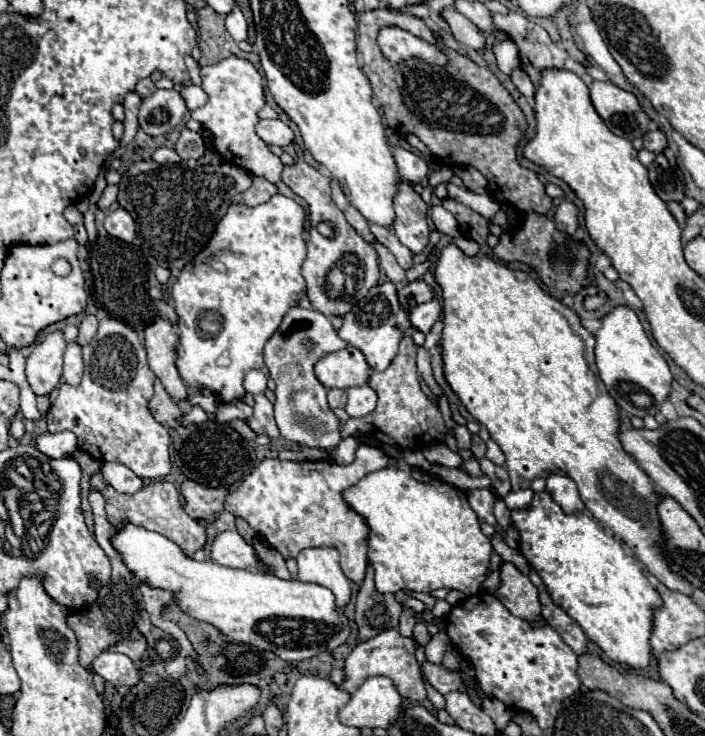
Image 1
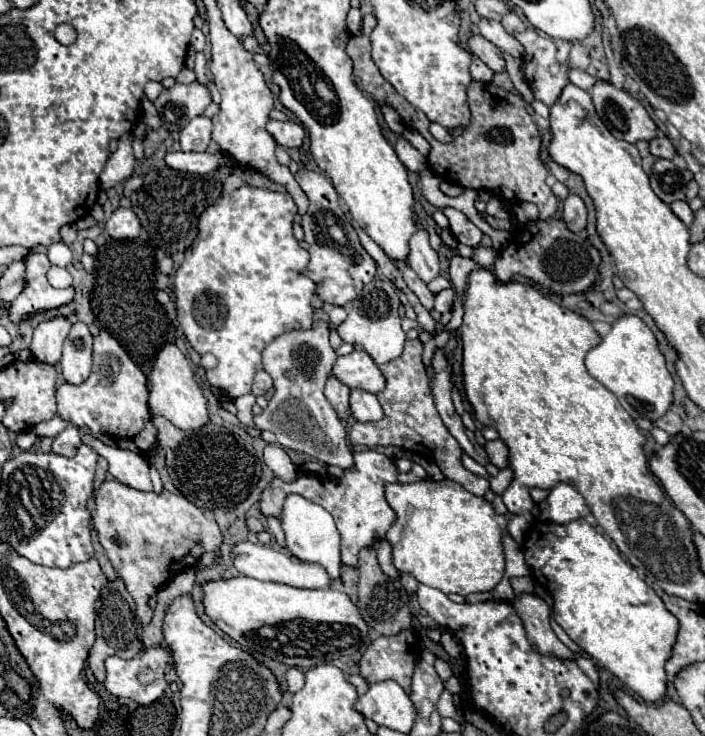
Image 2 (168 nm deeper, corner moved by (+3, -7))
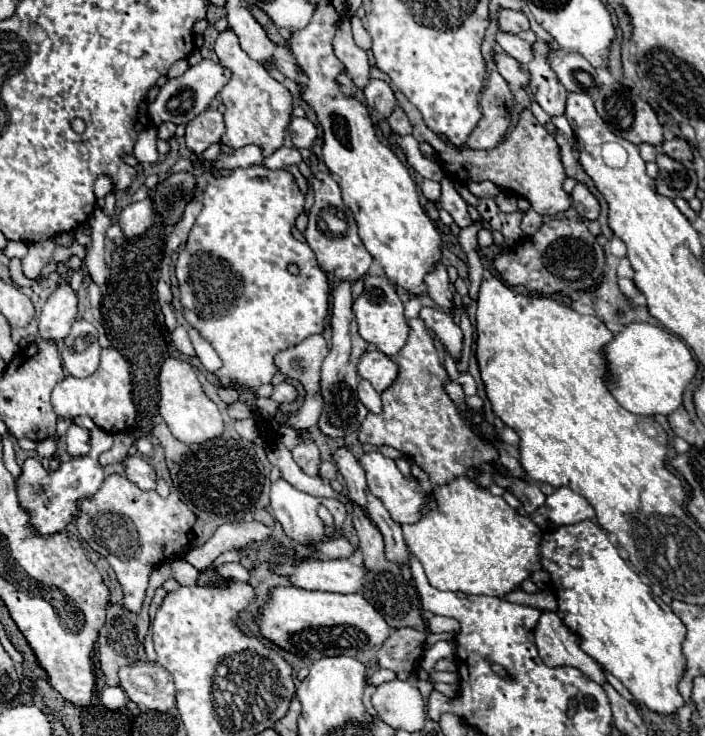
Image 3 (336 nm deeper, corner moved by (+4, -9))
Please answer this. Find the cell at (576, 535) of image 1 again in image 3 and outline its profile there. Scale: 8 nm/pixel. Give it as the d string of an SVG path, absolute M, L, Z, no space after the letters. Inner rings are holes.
M584 520L572 526L558 526L554 530L544 530L540 540L540 564L542 570L550 574L550 584L558 598L556 614L562 618L564 626L578 636L580 648L588 656L592 656L606 672L616 676L640 704L648 706L658 714L676 712L682 706L682 696L678 694L676 684L686 666L682 654L686 626L674 612L662 610L654 602L650 588L620 558L616 546L608 540L606 532L592 520Z

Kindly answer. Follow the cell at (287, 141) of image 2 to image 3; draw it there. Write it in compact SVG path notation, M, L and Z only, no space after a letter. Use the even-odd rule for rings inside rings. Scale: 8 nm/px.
M292 118L290 124L288 124L288 132L290 132L290 138L292 138L292 144L300 150L300 148L310 148L312 142L316 140L316 126L306 120L306 118Z

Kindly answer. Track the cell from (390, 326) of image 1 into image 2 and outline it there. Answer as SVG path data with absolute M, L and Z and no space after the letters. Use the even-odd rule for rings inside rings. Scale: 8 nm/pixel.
M377 278L369 284L365 284L361 294L349 304L349 316L337 328L339 336L349 344L361 346L379 366L383 366L403 352L403 346L405 346L405 340L407 340L405 332L401 328L399 306L401 306L401 302L399 302L397 288L389 280Z

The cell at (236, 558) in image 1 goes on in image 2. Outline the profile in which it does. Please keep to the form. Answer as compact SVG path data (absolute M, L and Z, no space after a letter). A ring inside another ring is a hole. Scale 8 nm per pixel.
M253 542L237 544L233 548L233 564L245 576L251 576L257 580L281 582L281 584L289 584L295 588L331 588L335 584L323 566L313 564L313 562L301 562L295 556L285 554L285 552L265 546L265 544L253 544Z

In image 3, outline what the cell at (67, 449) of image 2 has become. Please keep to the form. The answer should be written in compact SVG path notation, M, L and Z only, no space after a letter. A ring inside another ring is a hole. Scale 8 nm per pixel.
M72 424L66 432L66 450L70 456L86 456L90 450L90 432Z

